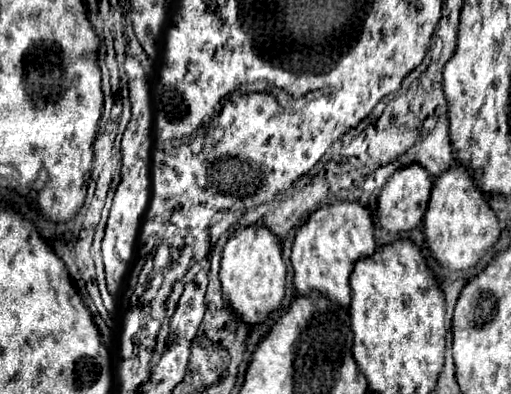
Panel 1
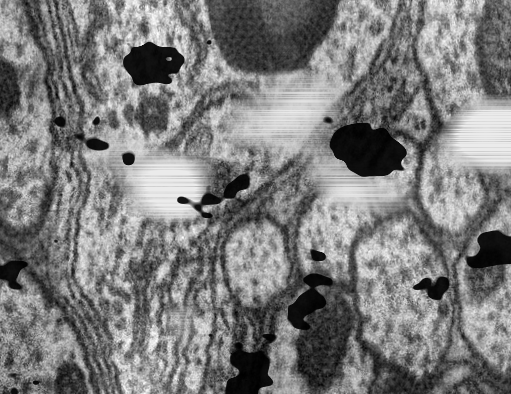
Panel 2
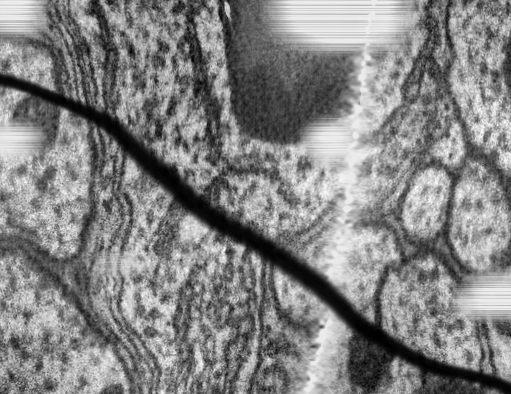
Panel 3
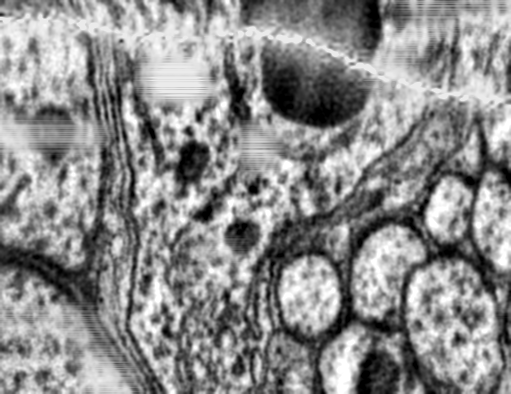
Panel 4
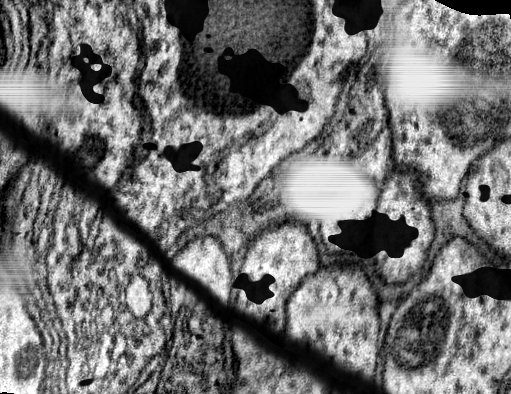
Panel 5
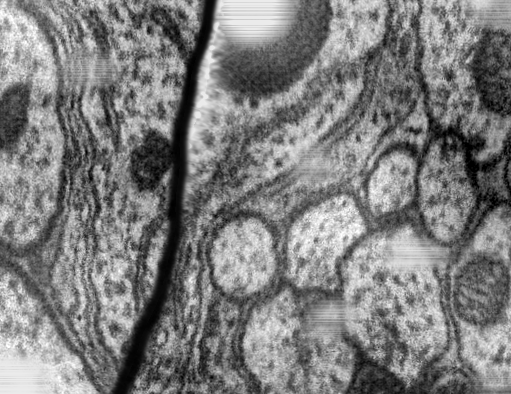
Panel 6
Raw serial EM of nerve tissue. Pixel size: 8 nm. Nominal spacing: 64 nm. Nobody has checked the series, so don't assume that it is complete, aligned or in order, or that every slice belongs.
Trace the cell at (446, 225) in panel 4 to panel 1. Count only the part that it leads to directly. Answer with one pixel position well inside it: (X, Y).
(403, 203)

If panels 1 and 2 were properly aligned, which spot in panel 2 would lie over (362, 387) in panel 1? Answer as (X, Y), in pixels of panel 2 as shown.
(372, 367)

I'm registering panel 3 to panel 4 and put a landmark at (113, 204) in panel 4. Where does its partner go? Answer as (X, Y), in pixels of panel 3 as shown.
(105, 190)

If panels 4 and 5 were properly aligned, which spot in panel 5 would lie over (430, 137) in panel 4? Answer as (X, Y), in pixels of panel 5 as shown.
(340, 138)

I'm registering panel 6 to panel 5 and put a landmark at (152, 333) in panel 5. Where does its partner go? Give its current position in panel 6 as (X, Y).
(167, 346)

